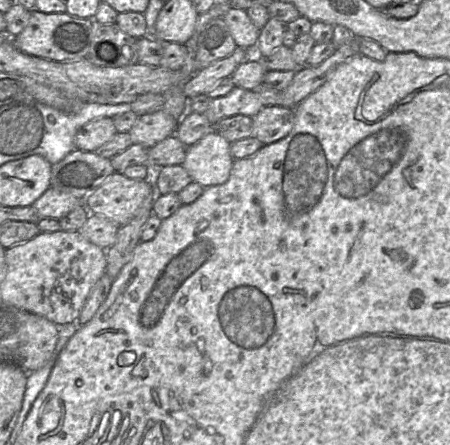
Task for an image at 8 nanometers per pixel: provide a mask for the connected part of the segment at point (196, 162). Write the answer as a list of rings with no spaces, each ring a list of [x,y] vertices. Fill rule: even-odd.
[[[212,131],[187,148],[182,166],[192,180],[204,188],[221,185],[228,180],[234,162],[230,145],[220,134]]]

